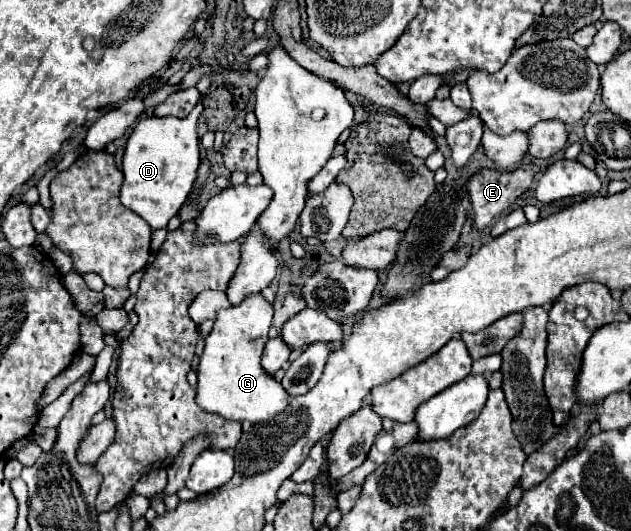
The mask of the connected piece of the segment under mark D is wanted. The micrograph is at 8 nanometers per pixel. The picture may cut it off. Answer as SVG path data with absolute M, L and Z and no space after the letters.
M201 98L195 109L185 117L147 117L141 119L125 145L123 153L123 173L125 181L121 185L121 203L139 213L149 227L163 229L167 227L169 219L177 215L179 207L185 203L193 181L195 171L199 167L199 135L195 131L197 119L203 111L203 99Z

